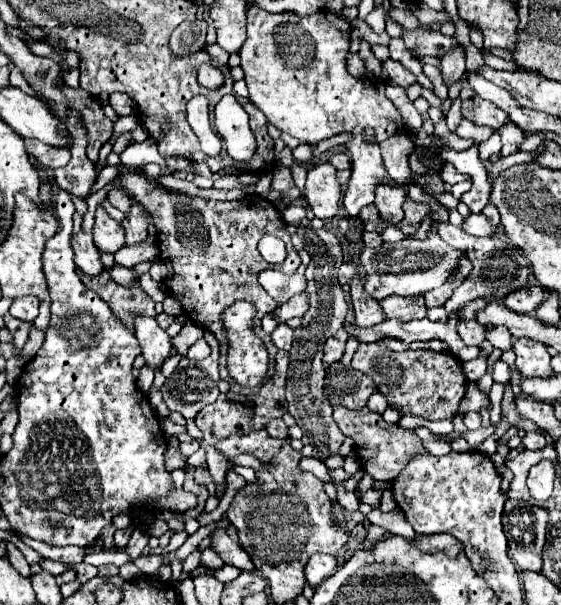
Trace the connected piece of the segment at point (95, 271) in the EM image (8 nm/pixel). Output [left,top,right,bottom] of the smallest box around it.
[72,232,104,276]

